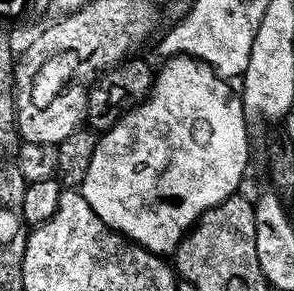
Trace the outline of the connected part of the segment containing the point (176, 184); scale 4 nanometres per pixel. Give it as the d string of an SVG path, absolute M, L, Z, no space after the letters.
M190 56L168 58L162 65L163 67L158 67L155 85L151 87L146 100L141 105L134 106L128 114L123 115L116 126L102 131L98 135L93 161L89 164L89 172L85 172L81 192L85 196L85 200L89 200L89 208L93 208L93 212L97 212L97 216L101 216L101 220L105 220L105 224L112 230L118 230L124 238L130 238L132 242L145 247L152 254L167 256L179 247L179 241L185 237L187 231L195 225L195 221L206 210L213 208L218 202L240 189L239 181L242 180L243 173L247 170L247 157L250 156L251 150L247 147L249 127L243 115L243 99L236 91L235 94L231 91L232 83L228 79L219 77L210 66L204 62L198 62L196 58Z

